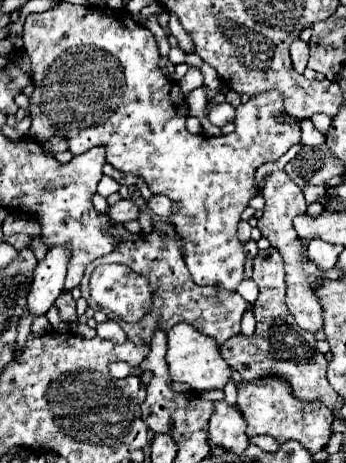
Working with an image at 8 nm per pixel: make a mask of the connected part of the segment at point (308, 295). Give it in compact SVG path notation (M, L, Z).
M276 171L266 175L264 179L264 187L262 187L262 197L266 201L264 205L264 215L262 219L258 219L258 229L262 231L262 237L266 237L272 247L276 247L286 263L286 305L290 309L290 313L294 315L296 323L314 333L318 329L322 329L324 325L324 309L320 305L320 299L316 295L316 289L314 289L314 281L322 279L322 269L316 265L316 263L308 263L306 259L306 247L302 245L302 241L298 239L294 227L292 227L292 219L300 213L306 211L308 203L304 199L304 193L302 189L288 179L288 175L284 171Z

